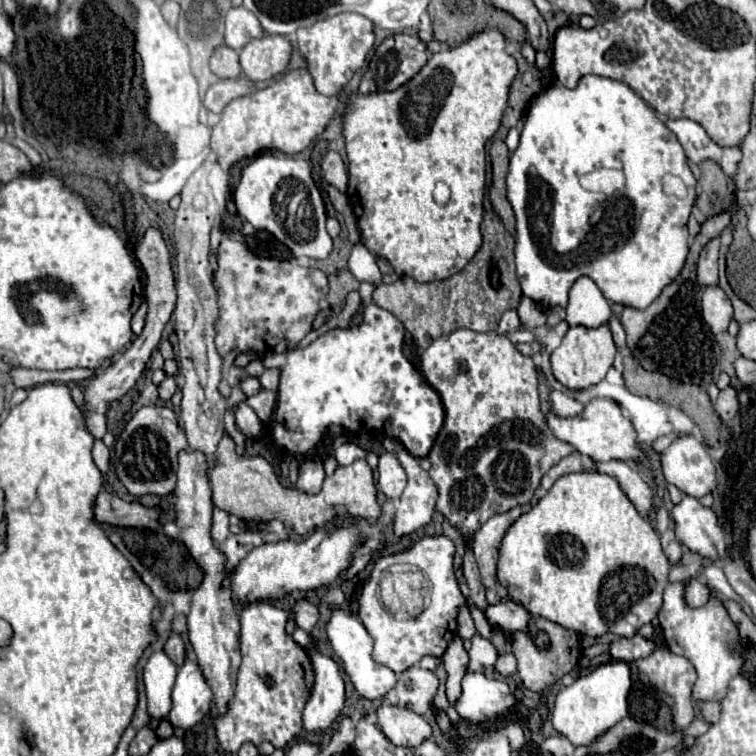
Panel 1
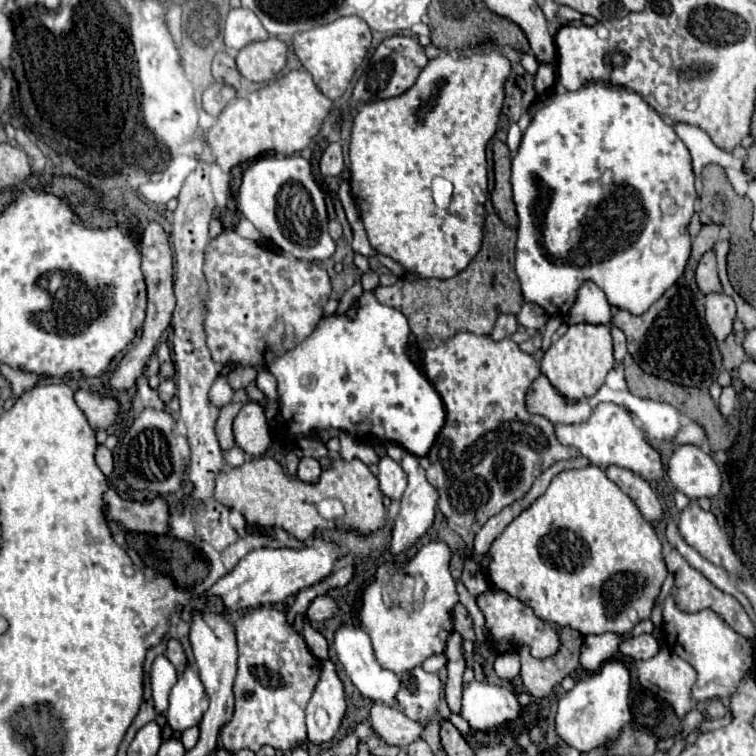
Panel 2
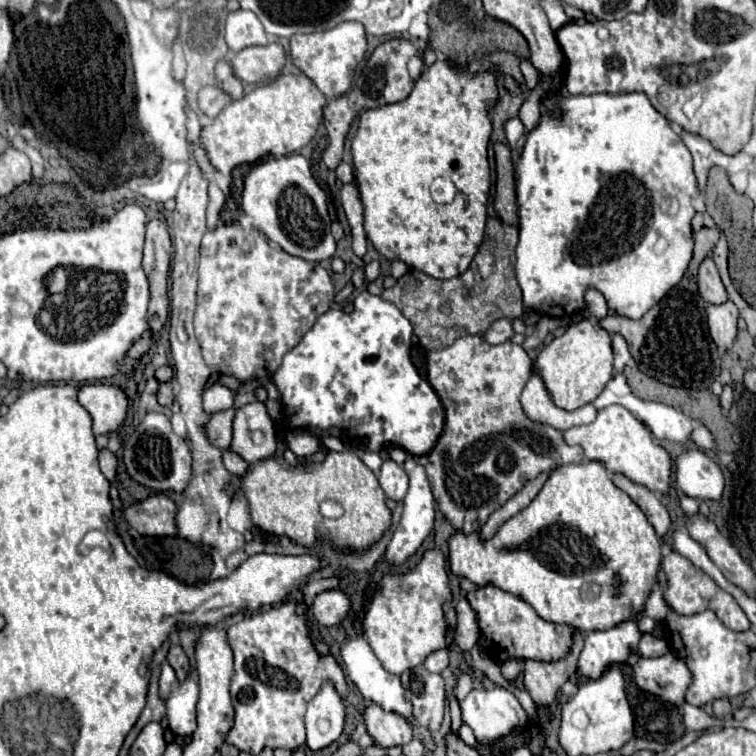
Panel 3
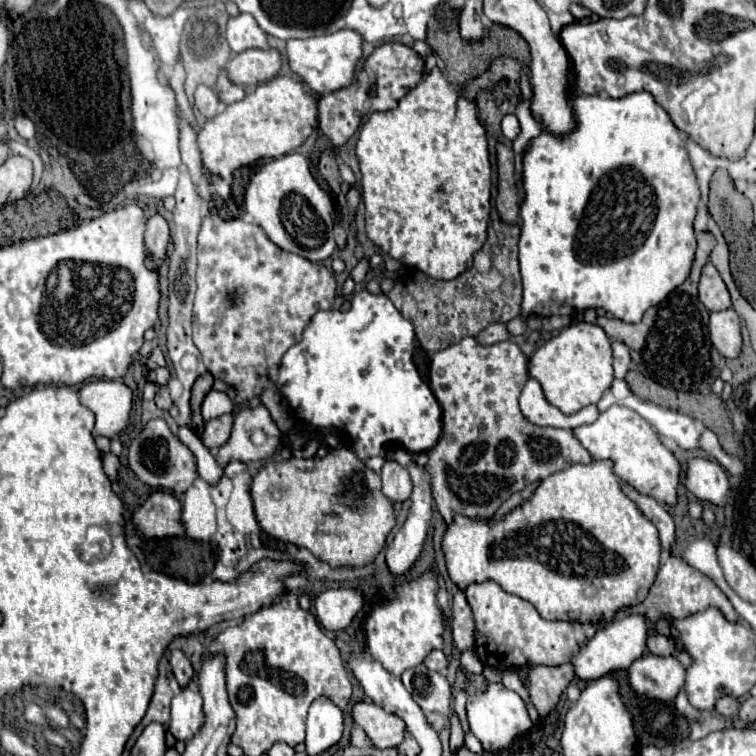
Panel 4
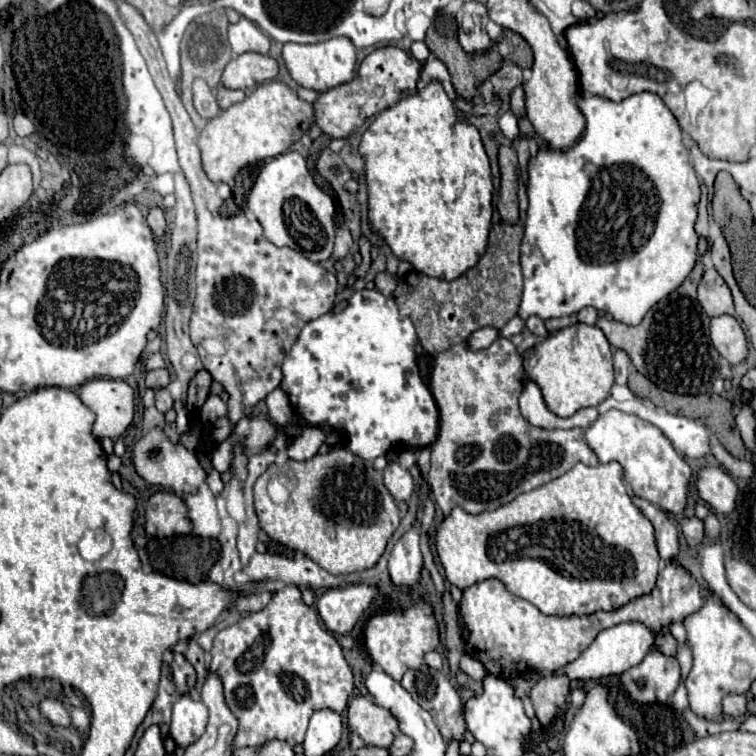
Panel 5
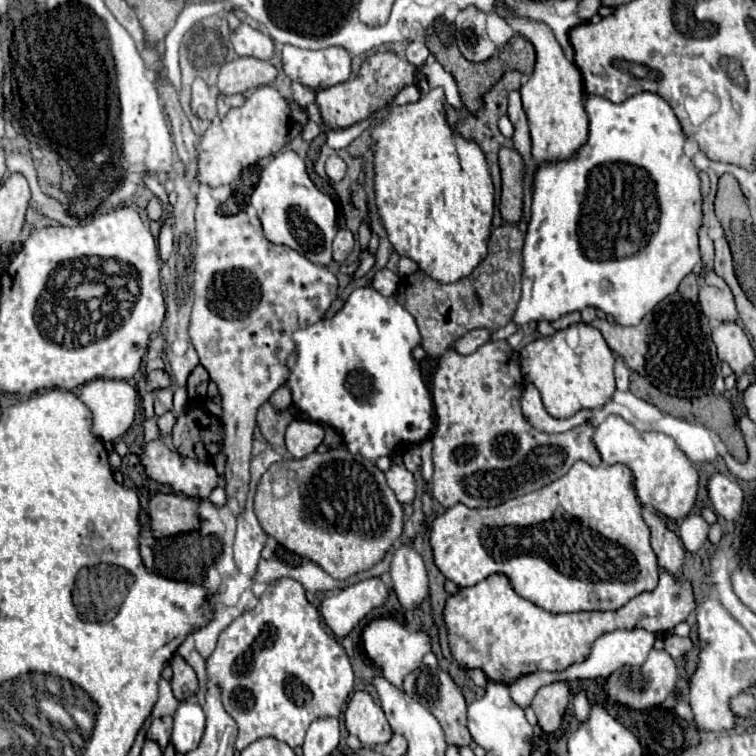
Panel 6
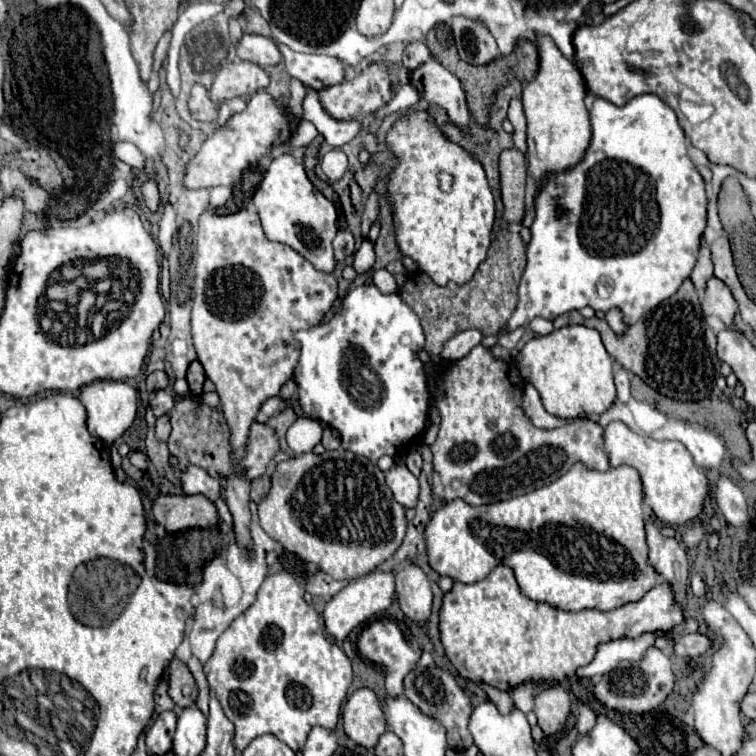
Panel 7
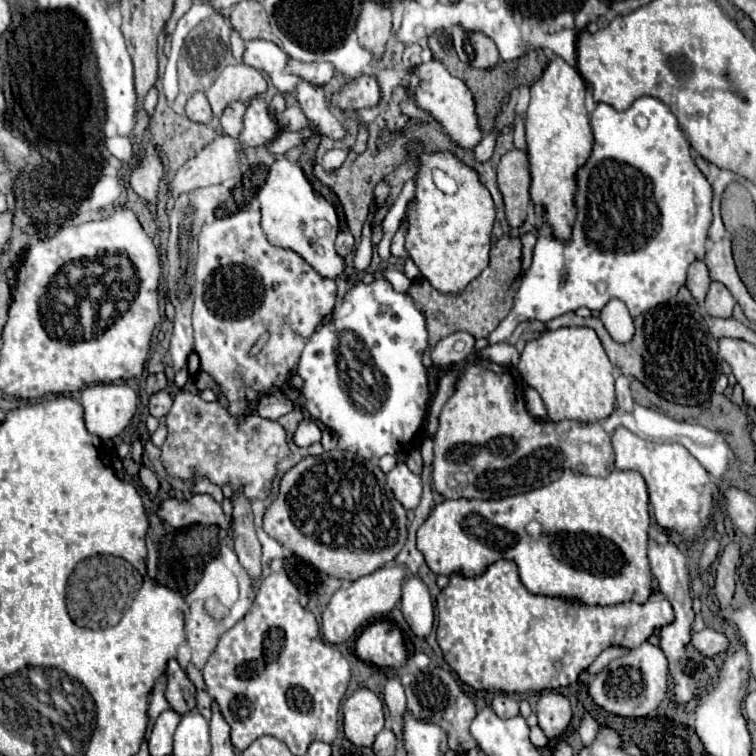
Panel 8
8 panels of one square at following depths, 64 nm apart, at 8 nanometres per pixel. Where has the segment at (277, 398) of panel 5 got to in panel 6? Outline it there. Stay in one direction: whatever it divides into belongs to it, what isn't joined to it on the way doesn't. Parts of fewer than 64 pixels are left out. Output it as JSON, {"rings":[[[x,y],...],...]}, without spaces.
{"rings":[[[288,384],[280,386],[280,388],[272,394],[270,404],[272,404],[272,406],[276,406],[276,408],[280,408],[280,410],[290,408],[290,404],[292,404],[292,390],[288,388]]]}

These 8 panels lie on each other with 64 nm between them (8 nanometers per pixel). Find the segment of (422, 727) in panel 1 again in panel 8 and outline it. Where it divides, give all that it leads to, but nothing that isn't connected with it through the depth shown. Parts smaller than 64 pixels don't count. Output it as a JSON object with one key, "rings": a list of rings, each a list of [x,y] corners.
{"rings":[[[368,688],[356,690],[342,704],[344,736],[354,746],[372,746],[376,734],[384,728],[382,700]]]}

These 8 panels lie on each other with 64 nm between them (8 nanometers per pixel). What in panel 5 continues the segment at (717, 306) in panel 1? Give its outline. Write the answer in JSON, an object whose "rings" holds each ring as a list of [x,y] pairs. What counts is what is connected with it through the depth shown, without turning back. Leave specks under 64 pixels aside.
{"rings":[[[734,316],[712,318],[710,340],[718,354],[730,364],[740,364],[748,358],[748,342],[738,320]]]}

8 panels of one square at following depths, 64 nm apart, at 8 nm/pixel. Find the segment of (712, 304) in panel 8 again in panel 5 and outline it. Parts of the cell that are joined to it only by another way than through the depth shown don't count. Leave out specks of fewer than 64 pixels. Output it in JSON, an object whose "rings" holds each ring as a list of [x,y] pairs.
{"rings":[[[706,268],[702,276],[702,282],[698,286],[698,300],[710,318],[724,314],[734,316],[734,302],[730,288],[724,284],[722,276],[714,268]]]}

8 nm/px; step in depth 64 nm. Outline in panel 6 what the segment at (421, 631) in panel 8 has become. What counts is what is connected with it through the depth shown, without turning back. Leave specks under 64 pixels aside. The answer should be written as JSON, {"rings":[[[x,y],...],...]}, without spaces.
{"rings":[[[412,544],[396,550],[390,566],[390,576],[392,588],[404,610],[420,608],[422,602],[430,596],[424,562]]]}

